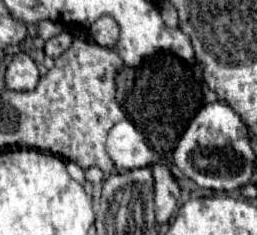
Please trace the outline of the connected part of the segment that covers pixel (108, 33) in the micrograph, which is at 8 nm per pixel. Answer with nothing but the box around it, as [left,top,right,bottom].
[90,16,118,48]

